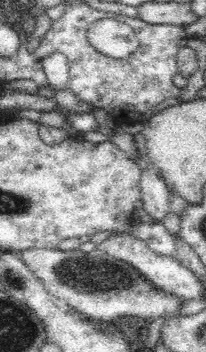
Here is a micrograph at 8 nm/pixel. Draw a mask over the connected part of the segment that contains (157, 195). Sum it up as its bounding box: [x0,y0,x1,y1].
[140,167,169,222]

